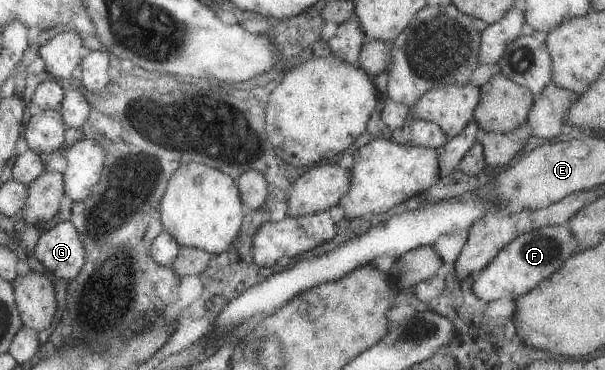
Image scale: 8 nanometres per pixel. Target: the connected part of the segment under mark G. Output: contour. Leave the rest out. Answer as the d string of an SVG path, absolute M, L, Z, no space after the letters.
M59 220L57 224L41 233L31 252L41 263L45 273L54 274L57 278L63 278L63 280L75 278L83 266L83 262L85 262L85 251L80 236L77 234L77 230L73 228L73 224L67 221Z

